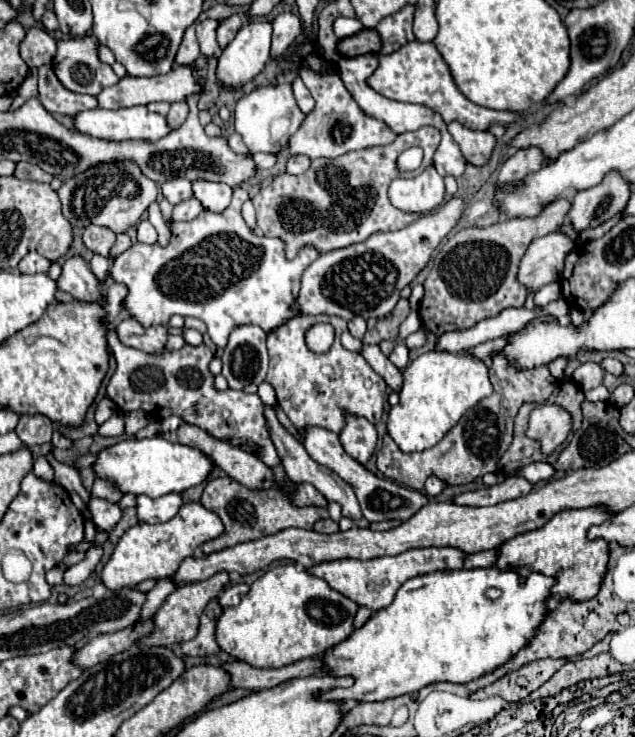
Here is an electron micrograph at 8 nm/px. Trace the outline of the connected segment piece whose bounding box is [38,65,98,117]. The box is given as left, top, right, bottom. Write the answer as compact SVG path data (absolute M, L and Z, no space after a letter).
M42 65L38 71L38 91L40 91L40 101L46 111L50 113L60 113L60 115L76 115L86 109L98 107L98 99L92 95L82 95L68 91L58 77L54 75L52 65Z

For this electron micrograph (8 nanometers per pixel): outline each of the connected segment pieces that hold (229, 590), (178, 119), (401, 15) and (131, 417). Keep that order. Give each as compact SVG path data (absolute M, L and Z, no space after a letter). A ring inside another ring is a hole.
M238 583L238 585L230 585L230 587L226 587L220 595L218 595L218 603L220 603L220 607L222 609L226 609L226 607L232 607L232 605L238 605L240 603L240 599L248 593L248 585L244 585L244 583Z
M172 103L170 111L166 115L166 121L168 121L170 129L178 129L186 121L186 115L188 115L188 105L186 103Z
M406 5L398 13L388 15L378 23L376 31L382 37L382 51L380 53L388 55L388 53L400 49L402 45L414 41L412 19L414 19L414 5Z
M142 411L126 413L126 435L132 437L136 431L140 431L146 425L148 425L148 413L142 413Z

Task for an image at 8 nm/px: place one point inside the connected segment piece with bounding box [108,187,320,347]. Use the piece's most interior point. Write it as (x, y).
(192, 276)

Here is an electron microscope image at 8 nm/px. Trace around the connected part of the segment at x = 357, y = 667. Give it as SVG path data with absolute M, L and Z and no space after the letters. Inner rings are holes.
M486 567L486 569L458 569L458 571L434 571L428 575L420 575L420 577L412 577L408 579L396 593L394 601L390 607L376 611L366 623L364 627L356 629L346 641L334 645L332 649L328 649L324 653L324 669L334 675L334 677L342 677L342 675L350 675L354 677L354 685L350 689L332 689L328 693L322 693L322 699L338 699L338 701L346 701L346 699L358 699L358 701L384 701L384 699L392 699L392 697L400 697L406 693L416 693L420 689L424 689L430 683L438 683L438 681L450 681L450 683L470 683L486 673L492 673L494 669L498 669L500 665L504 665L506 661L510 661L510 657L516 657L516 653L520 649L526 649L526 645L530 645L530 637L534 637L534 633L538 631L538 625L542 625L542 621L546 619L548 613L548 599L550 599L550 589L554 585L554 577L542 575L542 573L530 573L526 577L524 583L520 583L520 575L512 569L498 569L498 567ZM486 589L500 589L502 595L498 599L488 599L486 597Z

